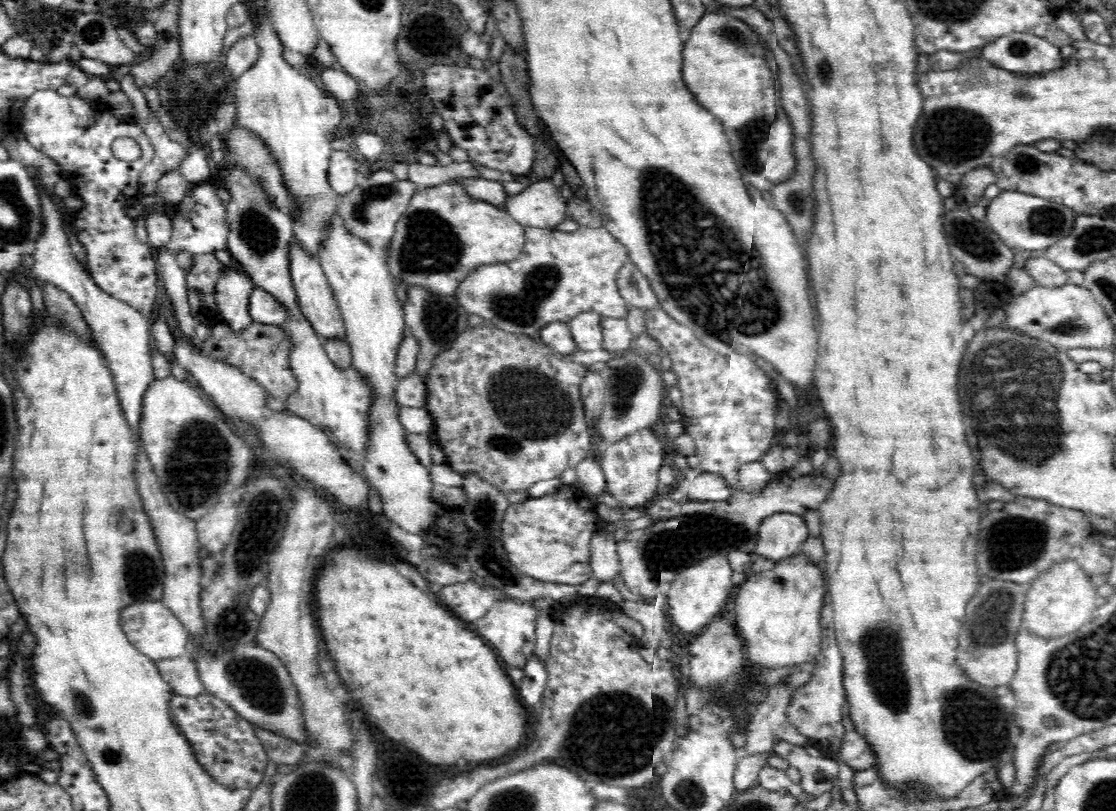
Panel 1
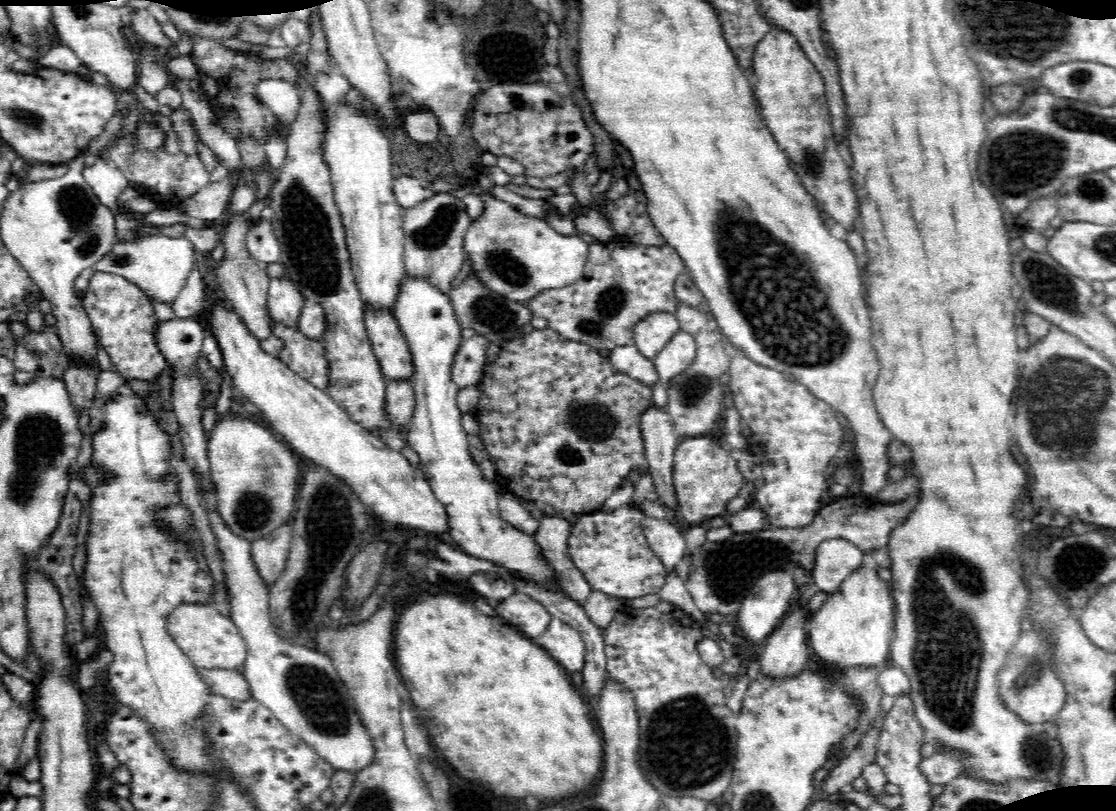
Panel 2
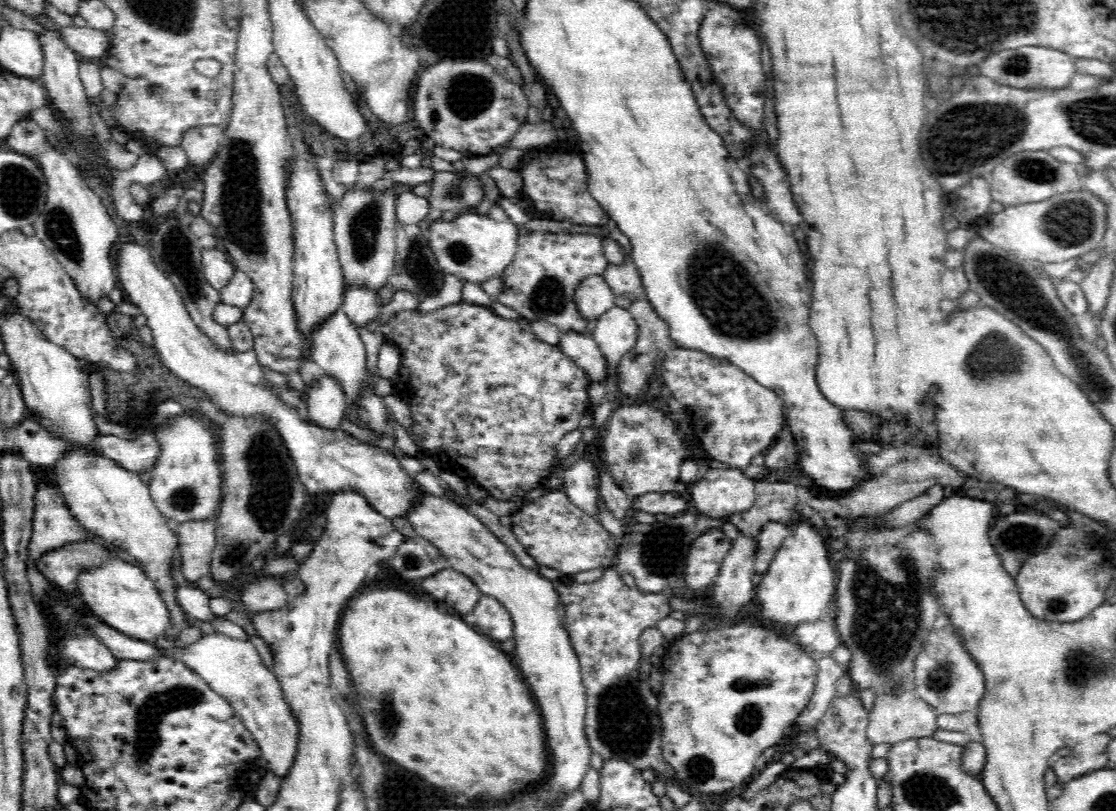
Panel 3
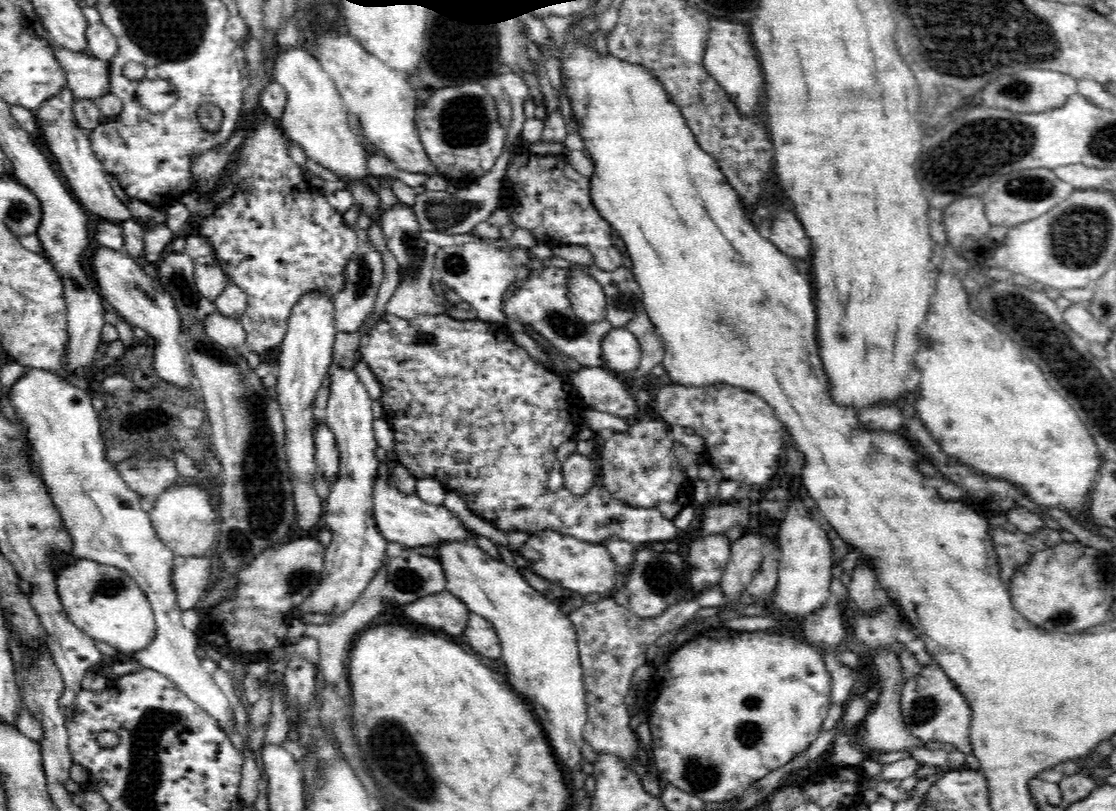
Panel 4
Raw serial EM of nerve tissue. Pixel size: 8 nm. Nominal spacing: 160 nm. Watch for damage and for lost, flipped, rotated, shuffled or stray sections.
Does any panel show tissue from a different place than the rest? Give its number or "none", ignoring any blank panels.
none

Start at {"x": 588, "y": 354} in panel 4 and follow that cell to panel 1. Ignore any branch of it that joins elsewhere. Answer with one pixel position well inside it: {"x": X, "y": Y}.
{"x": 559, "y": 274}

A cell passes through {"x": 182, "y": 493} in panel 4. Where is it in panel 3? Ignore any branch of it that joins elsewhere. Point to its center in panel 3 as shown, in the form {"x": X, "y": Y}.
{"x": 186, "y": 483}

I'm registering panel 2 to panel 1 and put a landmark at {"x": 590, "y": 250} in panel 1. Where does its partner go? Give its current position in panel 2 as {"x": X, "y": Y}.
{"x": 653, "y": 266}

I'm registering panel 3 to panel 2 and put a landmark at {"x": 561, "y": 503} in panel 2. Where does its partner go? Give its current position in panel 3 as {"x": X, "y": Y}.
{"x": 498, "y": 480}

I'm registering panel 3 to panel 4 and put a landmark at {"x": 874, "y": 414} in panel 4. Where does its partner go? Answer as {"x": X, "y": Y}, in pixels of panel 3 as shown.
{"x": 874, "y": 393}

